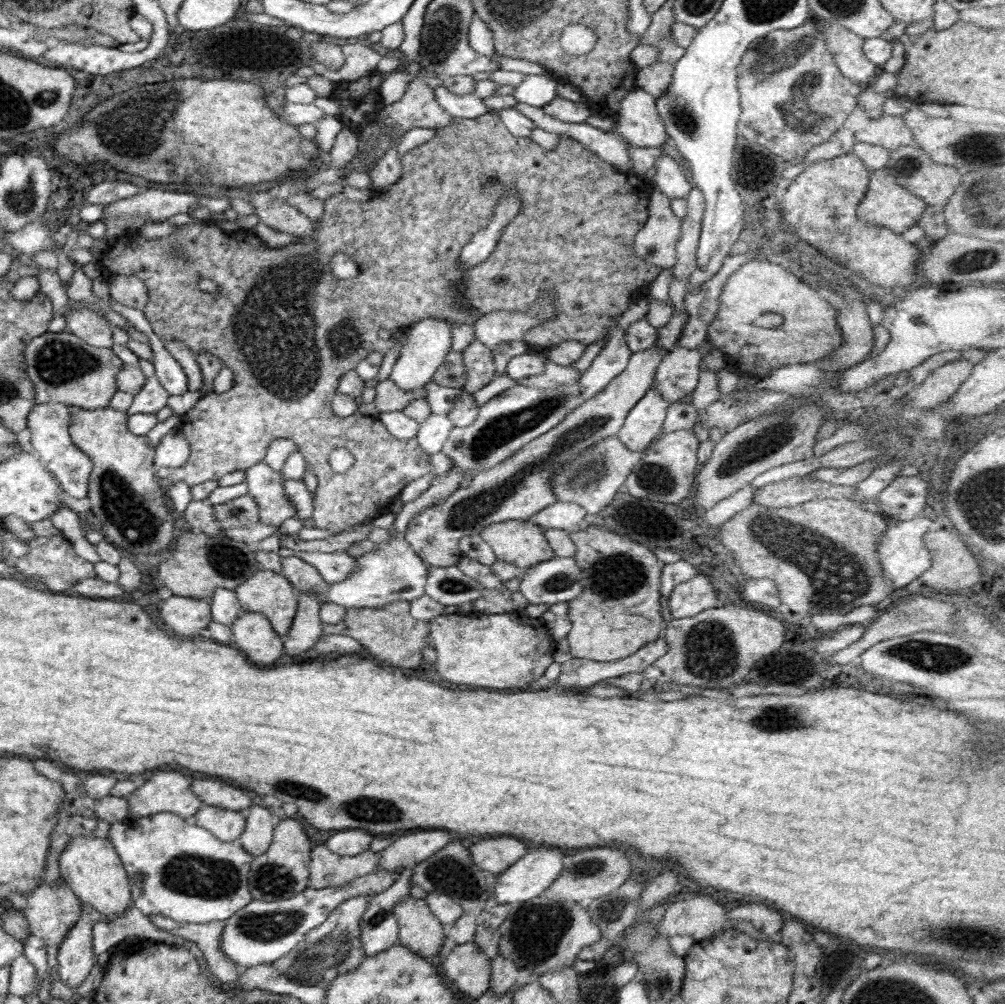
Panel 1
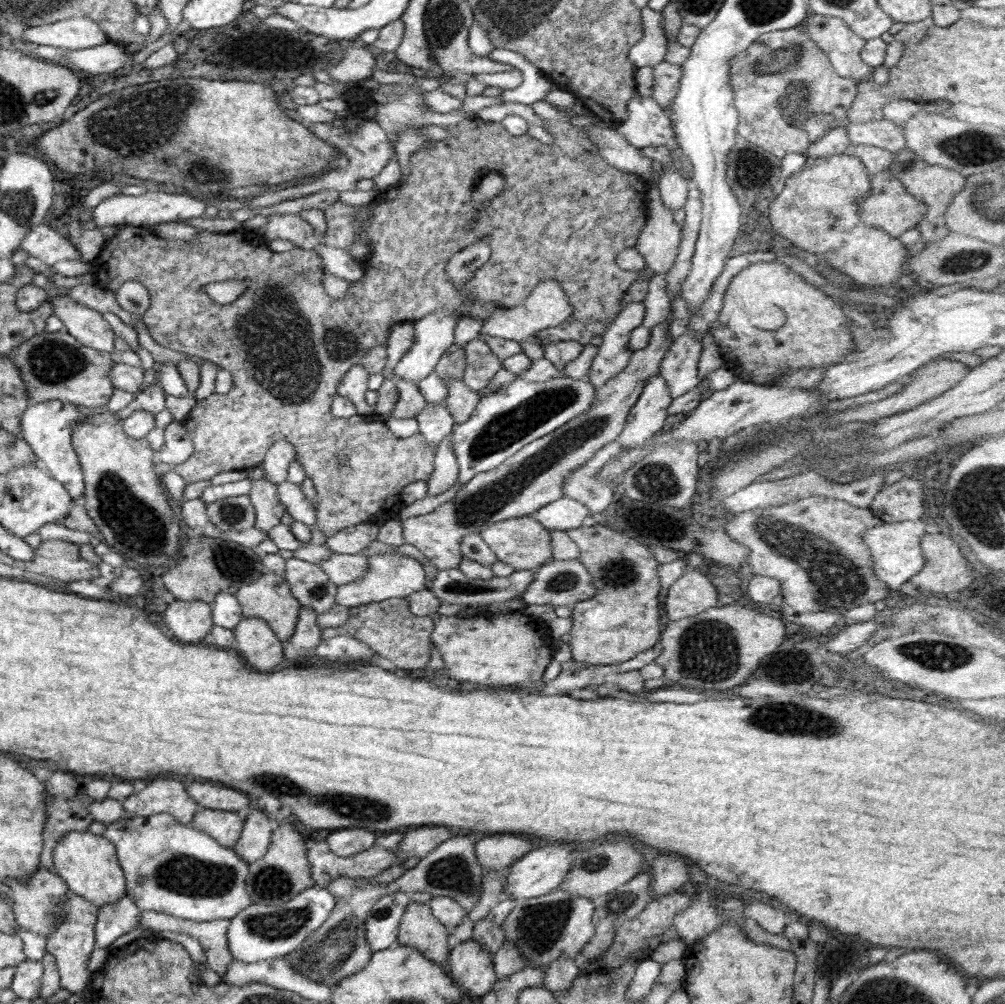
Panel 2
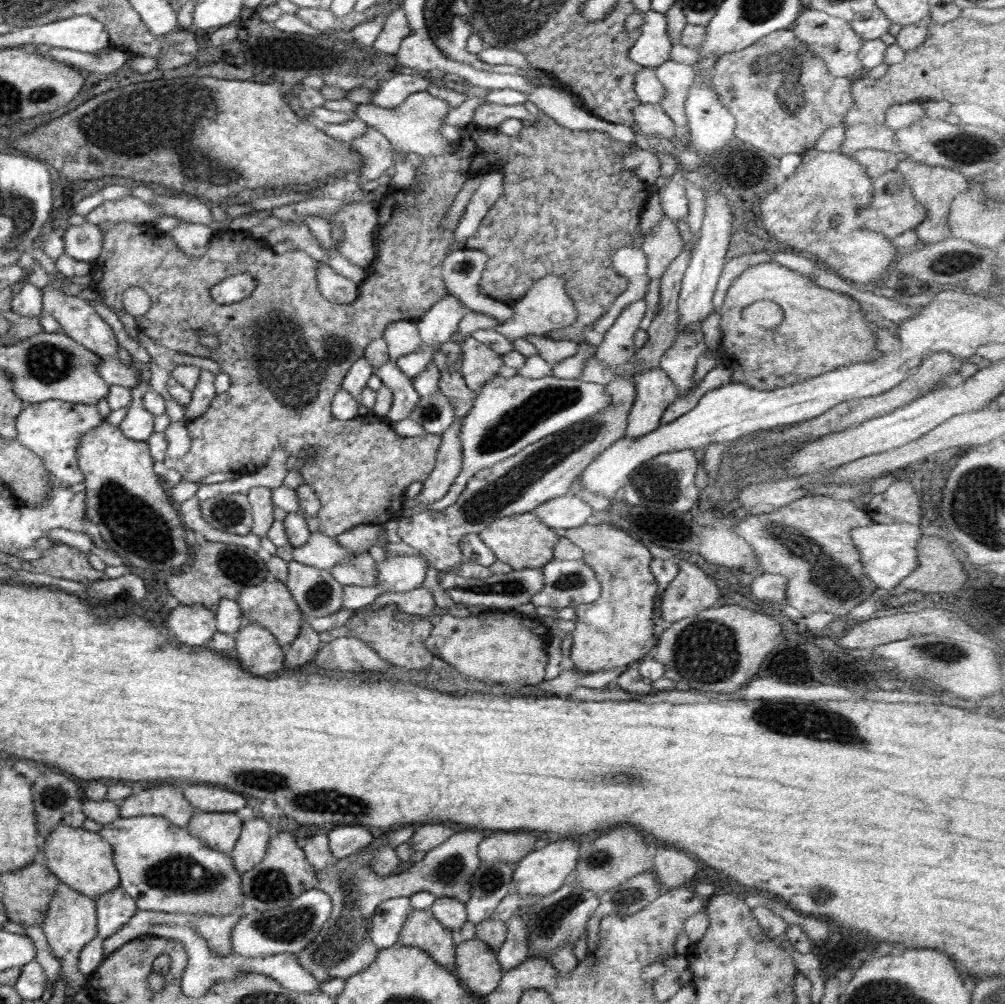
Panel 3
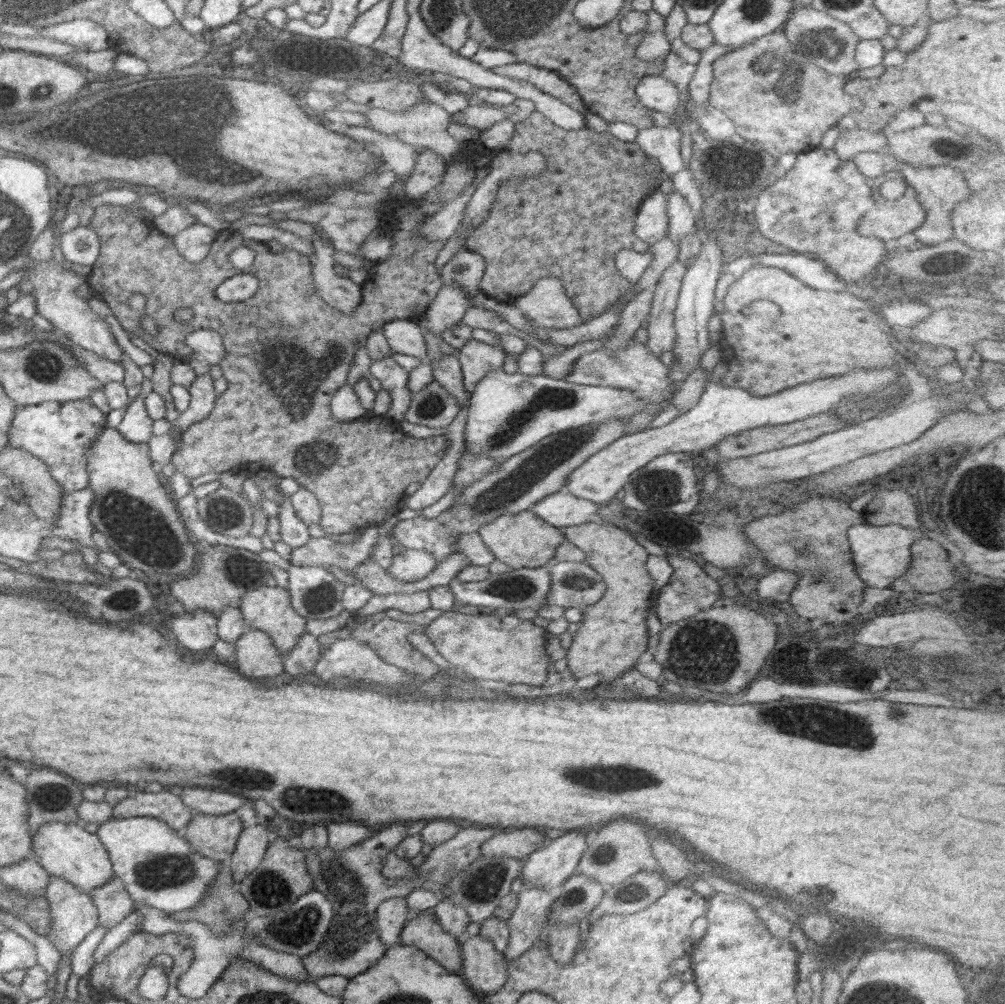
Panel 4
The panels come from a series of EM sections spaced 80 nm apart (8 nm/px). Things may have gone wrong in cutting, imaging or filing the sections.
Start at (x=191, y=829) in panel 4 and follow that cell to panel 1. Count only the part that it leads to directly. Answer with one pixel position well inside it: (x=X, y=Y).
(x=227, y=825)

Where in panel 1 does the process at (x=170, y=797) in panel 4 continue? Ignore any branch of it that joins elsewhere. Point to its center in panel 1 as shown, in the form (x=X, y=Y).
(x=166, y=791)

